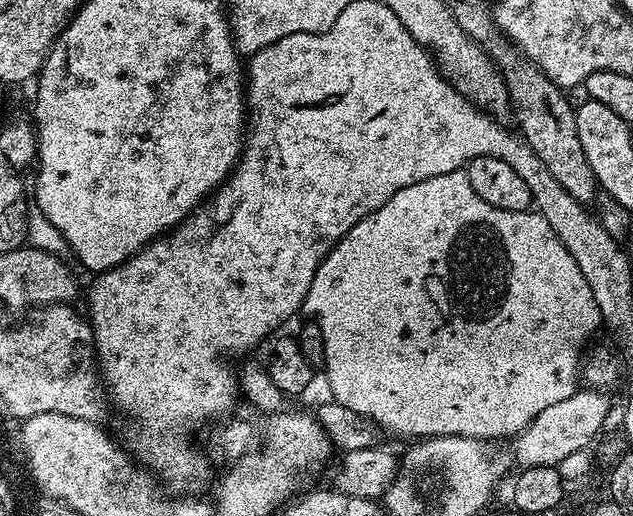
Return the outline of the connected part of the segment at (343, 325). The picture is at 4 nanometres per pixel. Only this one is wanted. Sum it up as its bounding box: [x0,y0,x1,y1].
[304,169,602,440]

